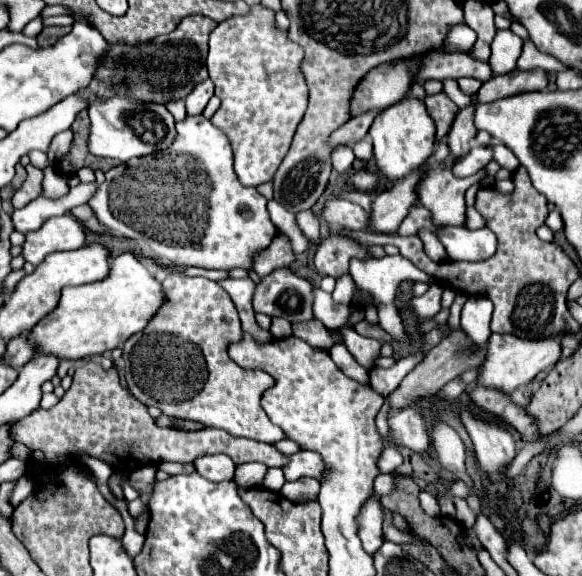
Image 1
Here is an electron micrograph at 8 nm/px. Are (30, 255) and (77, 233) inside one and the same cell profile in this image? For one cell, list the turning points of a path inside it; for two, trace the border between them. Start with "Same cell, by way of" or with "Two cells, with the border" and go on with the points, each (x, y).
Same cell, by way of (62, 244), (71, 240)

